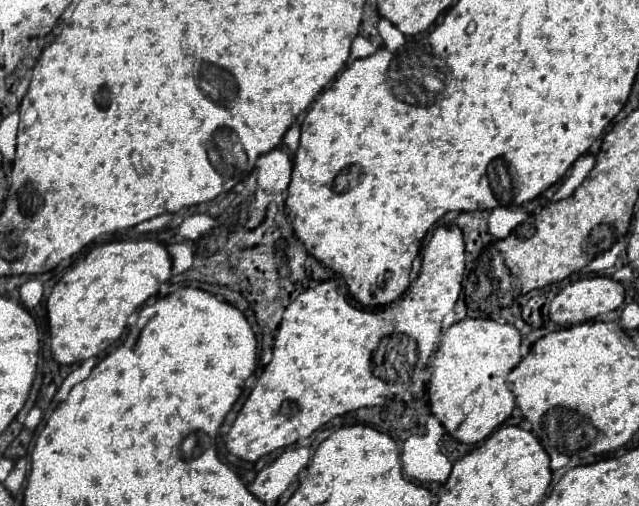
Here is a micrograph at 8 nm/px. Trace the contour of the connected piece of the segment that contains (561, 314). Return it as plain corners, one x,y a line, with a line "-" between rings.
589,277
567,285
551,301
551,319
557,325
577,325
623,303
623,285
611,277

